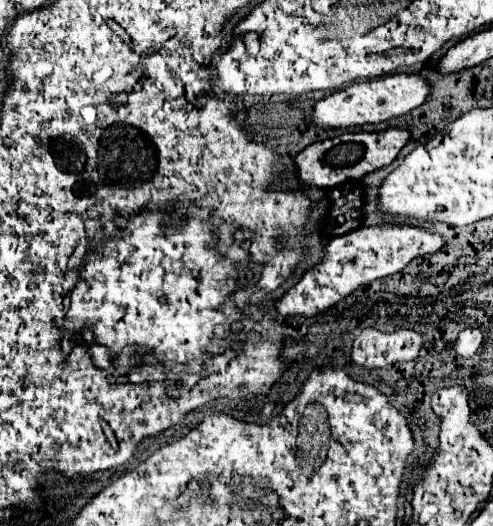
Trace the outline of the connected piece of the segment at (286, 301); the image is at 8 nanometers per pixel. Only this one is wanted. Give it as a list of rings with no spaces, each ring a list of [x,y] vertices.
[[[381,223],[373,227],[361,227],[357,231],[351,231],[347,235],[335,237],[325,247],[325,261],[309,269],[301,281],[289,289],[277,303],[277,311],[281,315],[305,315],[313,317],[323,313],[325,309],[333,307],[337,301],[353,293],[355,289],[379,279],[393,275],[401,271],[411,259],[425,255],[425,253],[437,253],[447,245],[447,239],[413,225],[395,225],[395,223]]]

